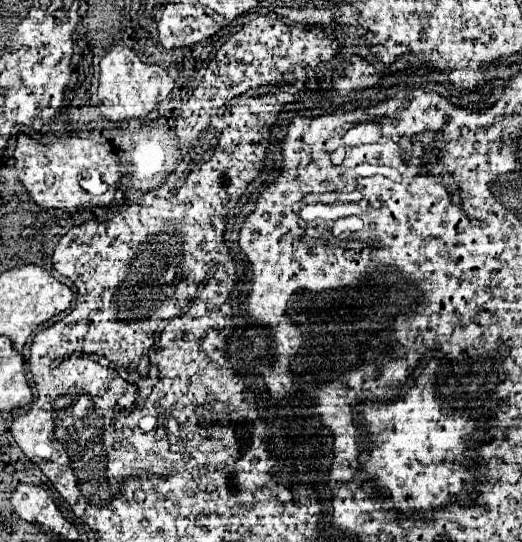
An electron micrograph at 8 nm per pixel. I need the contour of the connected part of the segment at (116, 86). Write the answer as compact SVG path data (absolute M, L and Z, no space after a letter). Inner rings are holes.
M127 46L111 48L101 60L101 76L99 76L99 108L101 114L113 122L125 118L141 118L155 110L173 90L173 80L161 66L143 64L139 56Z

